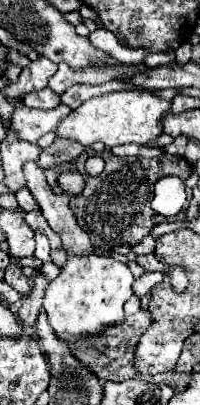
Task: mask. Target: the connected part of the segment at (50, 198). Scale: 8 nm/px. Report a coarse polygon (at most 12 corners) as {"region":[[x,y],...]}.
{"region":[[36,161],[24,163],[26,187],[68,255],[94,255],[64,195],[52,193]]}

